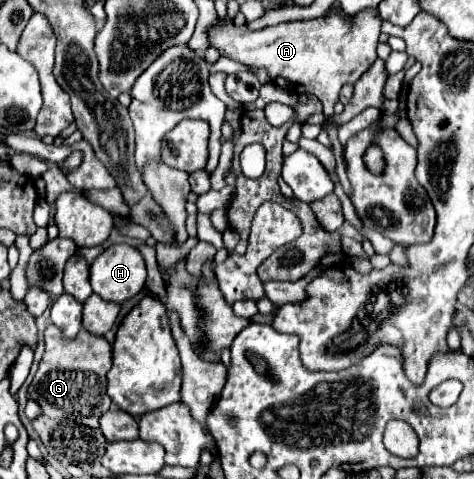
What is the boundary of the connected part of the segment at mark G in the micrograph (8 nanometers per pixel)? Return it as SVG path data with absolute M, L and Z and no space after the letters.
M48 325L44 331L44 357L28 387L28 397L34 399L42 415L52 419L70 417L88 427L98 427L100 415L110 409L112 401L106 393L106 373L112 367L112 347L104 337L80 331L76 339L66 339L62 331Z

